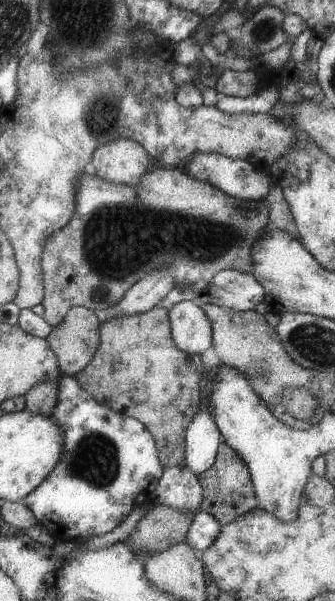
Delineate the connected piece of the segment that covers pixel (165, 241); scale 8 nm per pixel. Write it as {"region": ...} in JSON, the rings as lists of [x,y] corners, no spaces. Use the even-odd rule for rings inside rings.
{"region":[[[154,164],[147,173],[134,186],[125,186],[114,182],[107,182],[95,175],[86,172],[76,183],[75,211],[71,221],[66,226],[54,231],[47,241],[44,242],[42,251],[42,270],[44,295],[41,302],[42,317],[46,323],[52,327],[63,321],[64,314],[72,306],[82,306],[89,310],[104,310],[114,305],[134,286],[136,282],[147,277],[150,272],[155,272],[159,268],[167,268],[169,273],[175,278],[176,285],[188,285],[192,291],[201,291],[210,284],[210,279],[220,270],[236,270],[240,273],[250,274],[253,271],[251,259],[251,246],[268,231],[270,222],[268,220],[266,200],[261,201],[243,200],[226,195],[219,188],[211,186],[208,182],[203,182],[190,175],[184,175],[182,171],[174,168],[164,168]]]}

